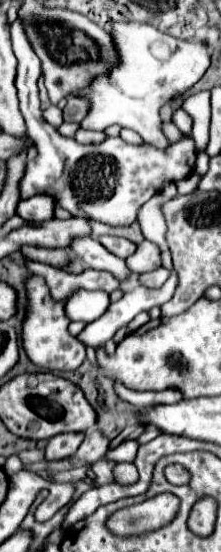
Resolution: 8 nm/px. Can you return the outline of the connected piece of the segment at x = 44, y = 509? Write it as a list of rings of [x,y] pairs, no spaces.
[[[47,481],[48,497],[39,505],[35,519],[39,522],[49,520],[60,508],[72,501],[75,488],[71,483],[52,483]]]

